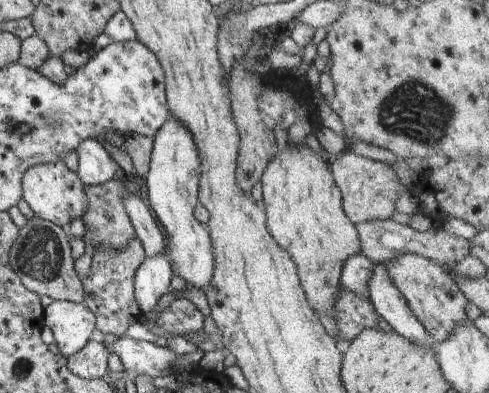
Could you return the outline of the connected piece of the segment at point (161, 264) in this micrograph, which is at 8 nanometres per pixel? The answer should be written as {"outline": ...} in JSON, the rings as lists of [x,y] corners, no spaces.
{"outline":[[[167,255],[147,257],[140,264],[135,275],[135,298],[143,314],[154,311],[159,300],[169,297],[172,275]]]}

